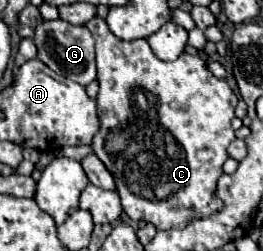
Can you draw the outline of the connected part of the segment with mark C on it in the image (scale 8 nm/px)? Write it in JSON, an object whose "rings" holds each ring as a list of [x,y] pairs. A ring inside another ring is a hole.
{"rings":[[[99,17],[87,21],[85,27],[95,39],[99,81],[97,117],[101,127],[93,137],[93,151],[113,175],[123,211],[133,221],[143,219],[157,229],[171,229],[173,225],[185,225],[189,217],[207,217],[221,209],[223,205],[215,197],[215,185],[229,157],[227,147],[235,139],[231,119],[235,117],[237,97],[231,87],[223,79],[217,79],[199,55],[181,53],[175,61],[161,61],[153,55],[147,39],[117,39]]]}

